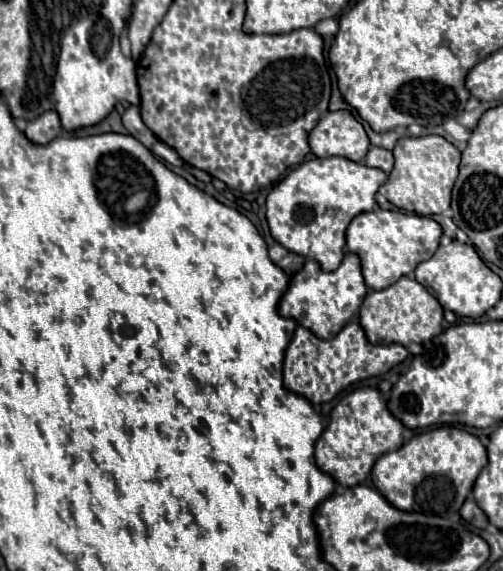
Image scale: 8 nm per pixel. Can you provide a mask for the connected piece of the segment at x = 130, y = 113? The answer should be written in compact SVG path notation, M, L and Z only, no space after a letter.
M130 106L130 108L124 112L122 122L124 122L124 128L128 130L130 136L134 136L136 140L140 140L146 148L152 148L152 144L156 142L156 136L154 136L154 132L142 122L140 108L138 108L138 106Z

